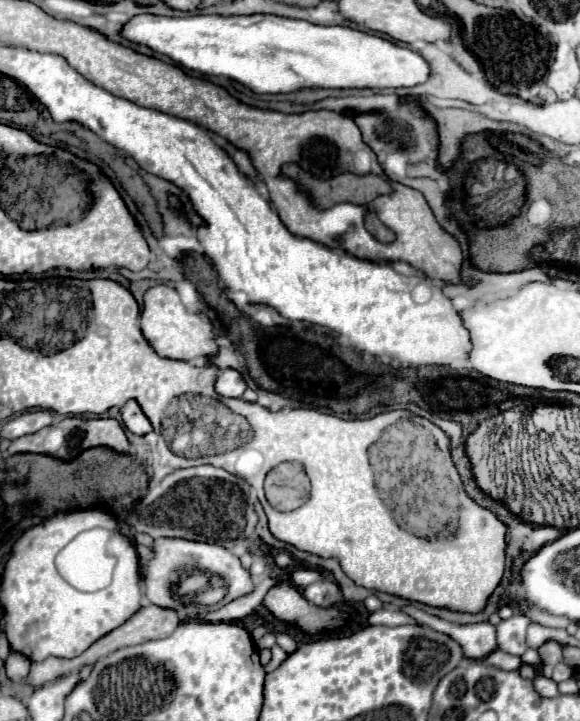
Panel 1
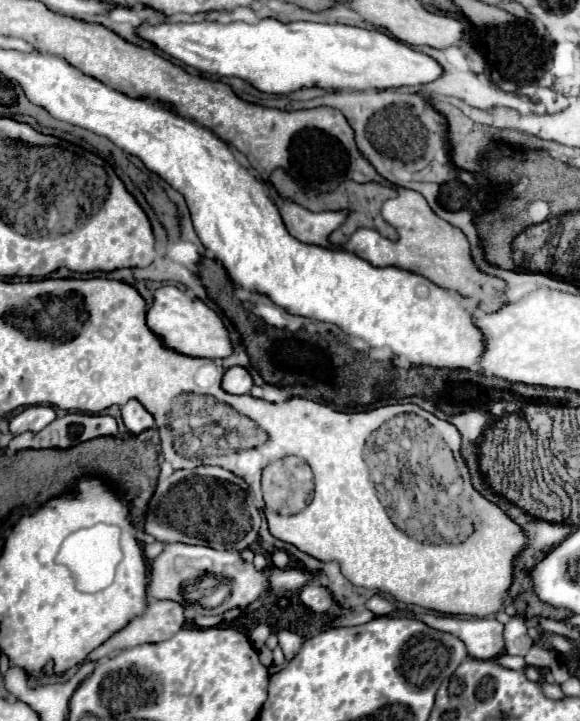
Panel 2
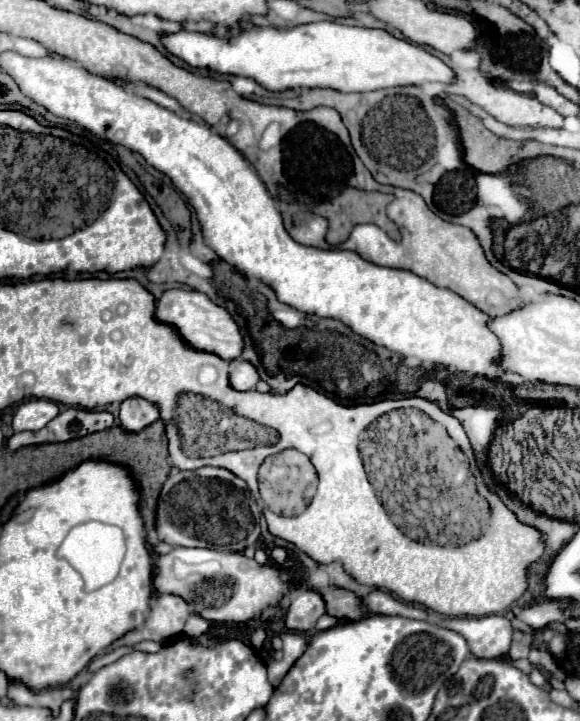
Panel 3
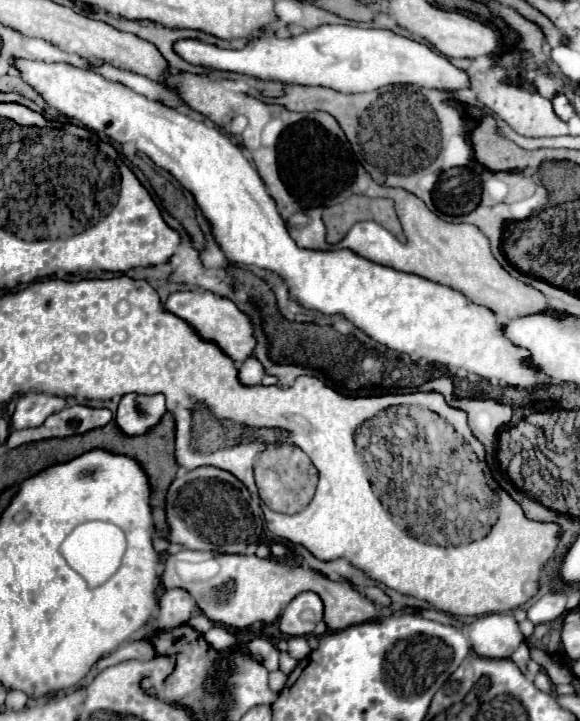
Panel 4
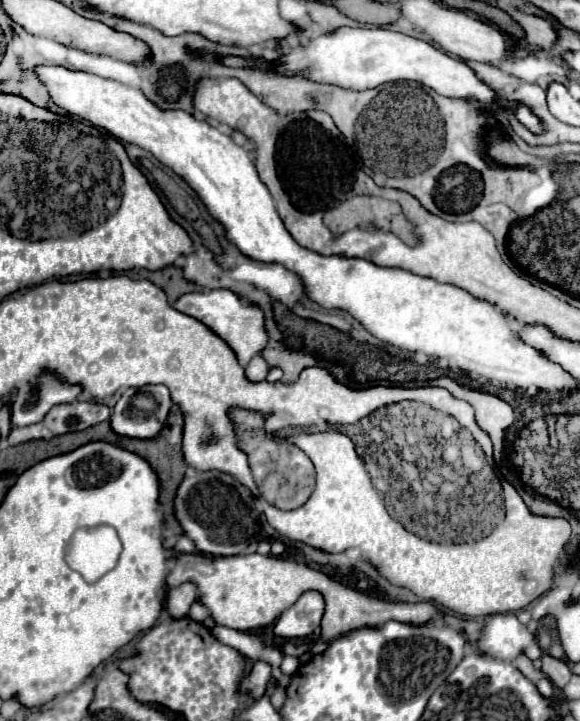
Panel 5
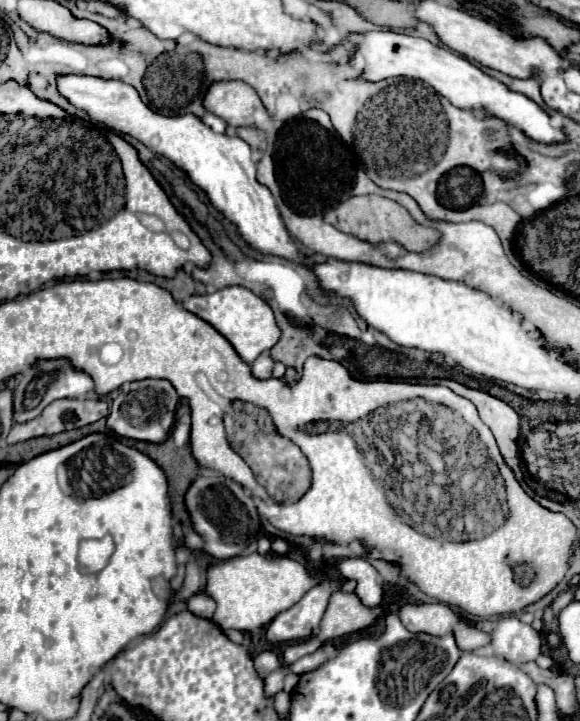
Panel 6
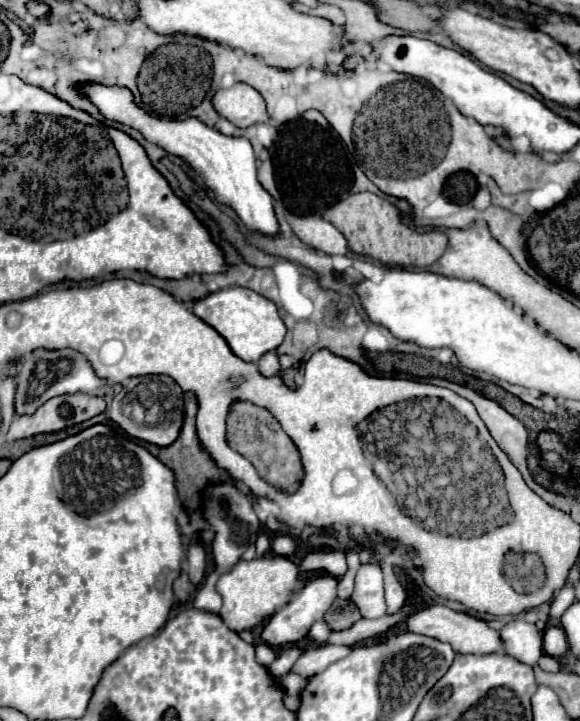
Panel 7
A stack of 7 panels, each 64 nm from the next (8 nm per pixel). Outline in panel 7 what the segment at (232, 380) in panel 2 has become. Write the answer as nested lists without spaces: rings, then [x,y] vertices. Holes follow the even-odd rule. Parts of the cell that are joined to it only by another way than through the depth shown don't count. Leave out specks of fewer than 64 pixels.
[[[266,352],[260,360],[258,360],[258,372],[262,376],[276,376],[276,374],[282,374],[280,372],[280,366],[278,366],[278,356],[276,352]]]

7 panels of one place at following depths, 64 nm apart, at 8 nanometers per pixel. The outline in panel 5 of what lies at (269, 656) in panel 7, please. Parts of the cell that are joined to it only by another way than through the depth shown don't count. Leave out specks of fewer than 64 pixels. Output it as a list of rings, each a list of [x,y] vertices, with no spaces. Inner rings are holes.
[[[254,662],[250,674],[246,676],[246,686],[244,686],[242,692],[244,692],[252,702],[258,702],[258,700],[266,694],[268,676],[270,676],[270,666],[268,666],[266,662]]]

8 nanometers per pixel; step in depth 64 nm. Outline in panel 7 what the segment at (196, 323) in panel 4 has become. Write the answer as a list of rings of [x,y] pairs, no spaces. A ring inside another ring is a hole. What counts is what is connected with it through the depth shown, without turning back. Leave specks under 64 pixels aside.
[[[242,286],[222,288],[214,294],[208,294],[206,298],[196,300],[192,312],[206,324],[210,324],[216,332],[220,332],[232,352],[246,362],[258,362],[264,352],[276,350],[286,334],[286,326],[280,320],[276,306],[268,298]]]

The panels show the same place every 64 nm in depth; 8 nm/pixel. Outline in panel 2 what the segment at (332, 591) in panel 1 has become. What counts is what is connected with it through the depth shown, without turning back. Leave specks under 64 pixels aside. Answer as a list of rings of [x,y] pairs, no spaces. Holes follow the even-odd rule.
[[[310,584],[300,590],[300,602],[312,612],[326,612],[334,604],[334,598],[326,586]]]

